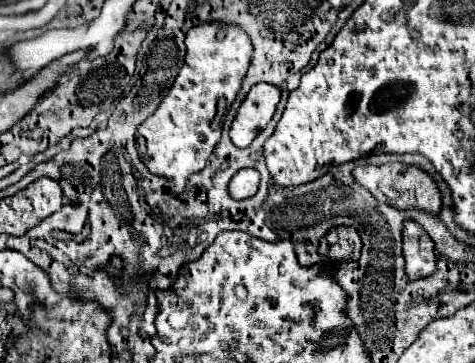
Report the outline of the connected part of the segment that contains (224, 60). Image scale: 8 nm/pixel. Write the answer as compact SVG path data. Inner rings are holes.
M208 22L208 24L190 28L186 32L186 48L188 48L188 52L186 52L184 68L180 70L172 90L162 100L158 110L138 128L138 132L146 138L146 148L148 148L148 156L150 156L146 162L148 170L152 174L164 176L180 186L184 186L192 174L200 172L206 166L208 156L216 148L216 144L220 140L220 132L222 132L222 128L214 126L214 118L218 114L218 100L224 98L226 106L230 106L234 102L234 98L238 96L238 92L242 88L242 80L248 72L248 66L252 62L252 50L254 50L250 36L240 26L224 24L224 22Z

